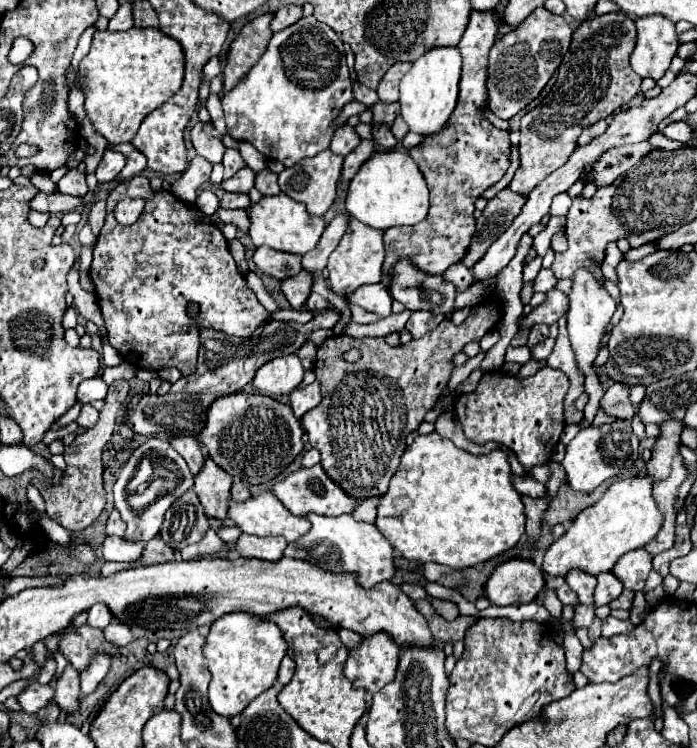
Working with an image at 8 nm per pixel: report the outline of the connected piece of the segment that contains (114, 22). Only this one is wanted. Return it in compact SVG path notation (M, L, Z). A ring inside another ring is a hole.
M121 4L119 10L115 12L115 16L109 20L109 26L107 30L115 32L115 30L129 30L133 26L133 20L131 20L131 4Z

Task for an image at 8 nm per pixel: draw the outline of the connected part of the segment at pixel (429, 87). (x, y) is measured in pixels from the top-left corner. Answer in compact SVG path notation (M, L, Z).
M455 46L431 48L427 54L419 56L411 64L411 70L403 76L399 84L401 116L409 124L409 130L417 134L433 134L445 126L457 102L459 76L461 76L461 54Z

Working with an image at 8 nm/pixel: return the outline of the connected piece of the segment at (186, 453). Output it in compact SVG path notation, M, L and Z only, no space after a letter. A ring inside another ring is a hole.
M175 436L175 438L169 440L169 444L185 458L185 462L189 464L189 470L193 474L197 474L201 470L201 466L203 466L203 452L201 452L201 446L199 446L199 442L195 438L189 438L189 436L179 438L179 436Z

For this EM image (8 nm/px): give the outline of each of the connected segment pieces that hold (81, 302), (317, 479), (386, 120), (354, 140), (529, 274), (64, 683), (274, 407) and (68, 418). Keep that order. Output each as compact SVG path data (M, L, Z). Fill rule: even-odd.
M77 266L71 268L71 274L67 276L67 284L69 284L69 292L73 294L73 306L75 310L85 318L85 320L91 320L95 322L103 336L105 336L105 324L103 324L103 318L101 318L101 310L99 310L99 304L97 304L97 298L91 294L91 292L85 292L79 284L79 272L77 272Z
M321 464L313 466L313 468L299 468L297 472L289 474L287 478L283 478L281 482L277 482L271 492L283 502L283 506L295 514L295 516L305 516L307 512L313 514L321 514L321 516L339 516L339 514L351 514L361 500L351 498L349 494L343 494L343 490L339 490L339 486L335 486L335 482L331 482L331 478L327 478L327 472L321 468Z
M377 102L373 108L373 124L393 124L395 116L399 114L399 102L393 102L393 104L383 104L383 102Z
M343 124L339 126L335 132L333 132L333 138L331 138L331 146L329 150L339 154L339 156L347 156L357 144L359 144L359 136L355 134L355 130L349 126L349 124Z
M533 258L533 260L525 266L525 270L523 270L523 282L525 282L525 284L527 284L527 282L533 282L539 270L541 270L541 258Z
M71 666L65 668L61 678L55 684L55 698L53 702L67 714L73 714L79 708L79 672Z
M231 394L217 398L209 412L207 424L199 434L205 452L231 476L247 484L263 484L277 478L301 452L303 428L287 404L261 394Z
M77 402L67 414L63 414L59 420L55 420L55 426L57 428L63 428L63 426L67 426L69 422L73 422L73 420L77 420L77 416L79 416L79 410L81 410L81 402Z

